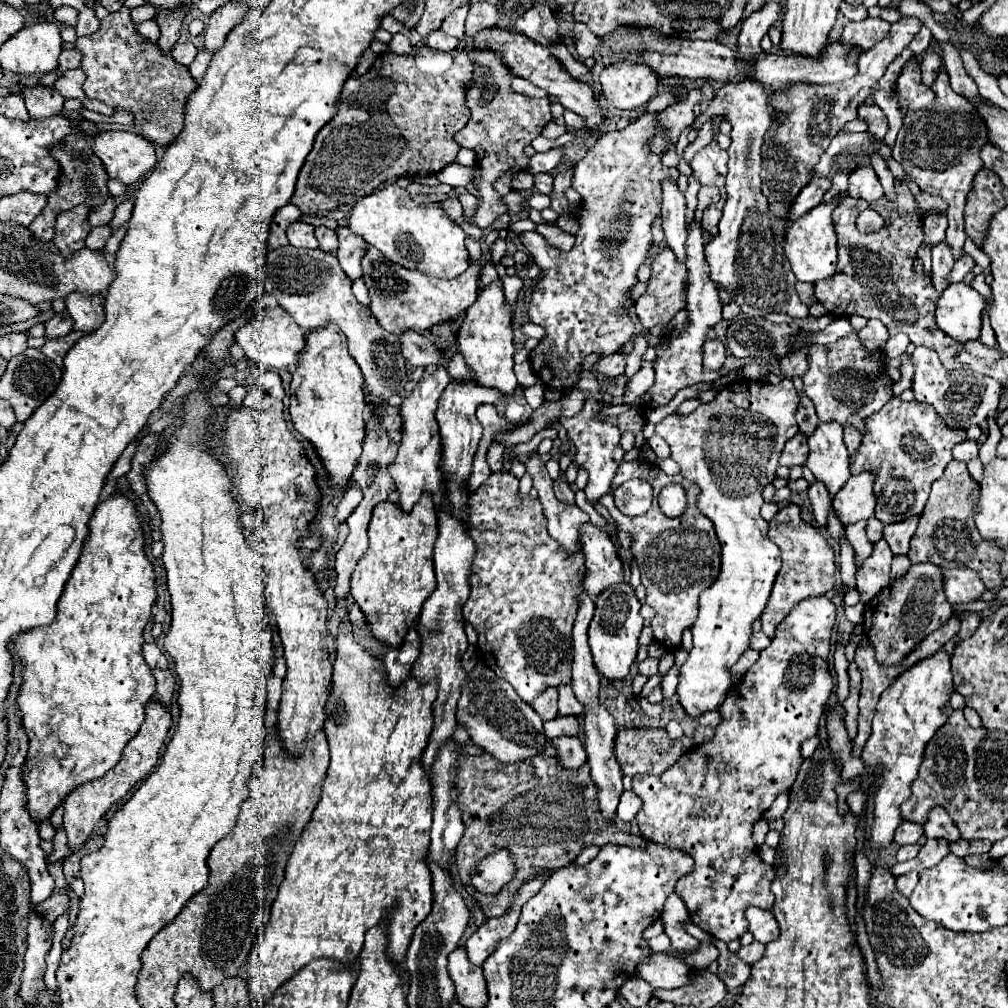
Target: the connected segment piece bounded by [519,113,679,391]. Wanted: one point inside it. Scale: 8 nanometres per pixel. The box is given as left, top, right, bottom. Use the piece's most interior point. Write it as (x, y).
(579, 298)

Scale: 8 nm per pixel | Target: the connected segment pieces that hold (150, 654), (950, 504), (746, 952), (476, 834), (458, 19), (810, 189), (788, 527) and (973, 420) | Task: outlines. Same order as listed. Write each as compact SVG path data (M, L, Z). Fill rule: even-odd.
M145 643L143 645L143 655L145 655L145 661L149 667L159 667L159 669L167 669L169 663L167 663L167 657L163 655L163 651L155 645L155 643Z
M951 461L943 477L933 483L927 507L921 513L919 527L911 539L911 549L907 557L913 565L929 561L941 569L973 569L979 573L987 589L999 589L1003 583L1003 577L999 575L999 563L1003 561L1003 553L999 551L999 547L983 543L975 521L971 519L971 507L975 507L975 493L971 493L969 497L967 493L971 493L971 475L967 471L967 465L963 461Z
M753 941L751 945L741 947L741 951L739 951L737 955L739 955L739 959L741 959L741 961L745 961L747 965L753 965L753 963L757 963L757 961L763 957L763 951L765 951L765 945L761 945L761 943Z
M547 743L543 747L543 751L539 751L535 757L521 761L521 763L501 763L497 761L493 755L481 753L477 757L461 757L459 759L459 773L455 779L455 787L459 791L457 795L457 803L459 803L459 811L461 811L461 819L465 825L465 833L457 845L455 851L455 865L459 871L459 877L465 885L465 889L469 889L469 871L471 867L475 867L475 863L479 863L479 859L491 855L497 849L507 849L517 865L517 875L511 881L511 885L505 885L505 893L501 893L505 897L505 905L499 905L501 895L493 897L493 895L479 895L479 891L475 891L475 887L471 887L467 893L481 905L483 913L487 919L491 917L499 917L505 915L513 901L517 891L521 889L523 883L535 879L535 875L541 873L553 873L559 871L563 867L567 867L569 863L575 861L575 857L589 845L607 845L607 843L621 843L621 845L643 845L645 839L639 835L631 835L631 833L621 833L617 831L615 825L607 825L603 823L603 817L599 815L599 807L597 807L597 785L591 781L589 777L589 769L587 767L579 767L579 769L565 769L557 763L557 749L553 743Z
M463 5L459 7L457 11L453 11L445 21L443 21L443 27L441 31L447 33L447 35L453 35L457 39L463 39L463 23L465 23L465 17L467 17L467 11L469 11L469 5Z
M813 179L795 199L795 203L791 205L791 215L789 219L799 219L801 215L805 215L807 211L811 211L813 207L817 207L823 201L823 195L831 189L831 179Z
M791 503L783 507L771 521L769 521L769 539L781 549L783 567L779 575L775 577L771 597L767 601L767 607L763 609L761 621L763 621L763 633L767 637L775 635L777 625L791 613L793 605L807 597L819 597L835 587L835 553L827 539L821 535L817 527L811 523L805 523L799 517L799 505Z
M917 347L911 355L915 363L915 377L913 377L913 393L917 401L929 403L935 407L937 415L943 419L947 427L955 429L969 429L971 425L979 425L985 421L989 415L995 413L999 395L1001 395L1001 385L985 375L973 373L973 371L947 371L935 351L927 347Z

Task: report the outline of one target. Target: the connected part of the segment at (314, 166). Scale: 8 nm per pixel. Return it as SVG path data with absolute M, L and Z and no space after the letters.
M389 52L379 55L373 63L373 67L379 67L379 75L351 75L341 89L335 117L321 127L313 151L307 155L303 171L299 171L291 203L295 203L303 215L321 215L339 207L351 207L351 203L373 193L383 183L399 177L433 175L451 165L461 149L453 137L469 119L465 107L465 81L471 75L471 67L467 65L469 59L465 53L459 57L461 59L457 59L453 69L445 75L421 75L412 54Z

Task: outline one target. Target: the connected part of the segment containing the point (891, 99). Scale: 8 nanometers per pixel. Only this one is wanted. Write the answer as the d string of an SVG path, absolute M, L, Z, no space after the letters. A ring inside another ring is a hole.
M877 89L877 91L873 93L873 101L883 109L883 113L885 113L887 119L889 119L889 131L887 131L884 137L884 142L892 149L895 145L897 133L899 133L899 129L901 129L901 123L903 123L899 99L897 99L895 91L887 93L887 91L883 91L883 89Z

